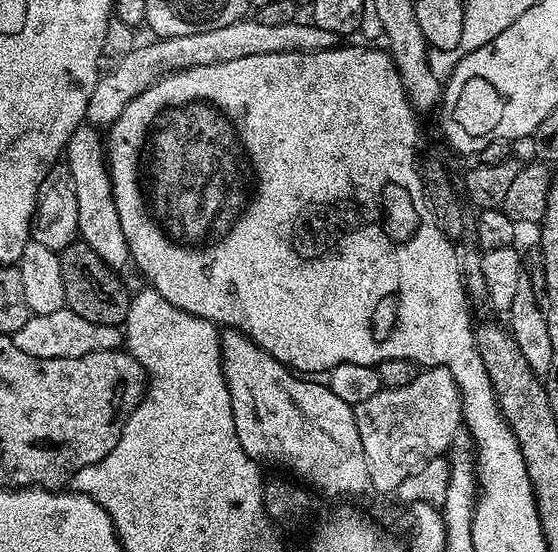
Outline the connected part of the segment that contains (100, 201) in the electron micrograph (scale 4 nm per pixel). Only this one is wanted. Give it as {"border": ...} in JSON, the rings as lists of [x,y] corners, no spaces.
{"border":[[[85,123],[75,130],[65,144],[64,164],[69,166],[69,174],[75,183],[75,203],[79,207],[80,240],[103,259],[103,263],[114,271],[121,271],[130,264],[127,239],[123,239],[123,227],[119,227],[119,211],[115,211],[113,185],[109,181],[109,166],[103,156],[103,137],[94,126]]]}

